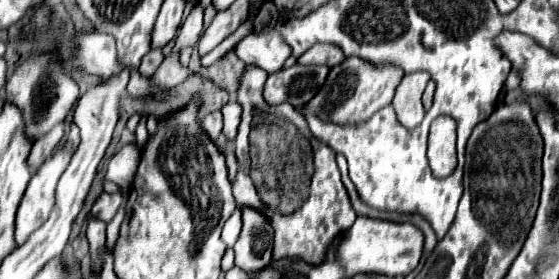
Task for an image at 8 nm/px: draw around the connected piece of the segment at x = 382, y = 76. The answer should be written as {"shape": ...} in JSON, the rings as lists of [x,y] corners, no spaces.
{"shape":[[[347,57],[343,63],[335,65],[329,71],[329,77],[317,97],[313,97],[305,109],[309,109],[313,115],[321,117],[323,121],[333,123],[359,123],[369,119],[375,111],[389,105],[393,101],[395,89],[401,83],[401,77],[405,75],[403,69],[397,69],[397,65],[371,65],[365,59],[359,57]]]}

